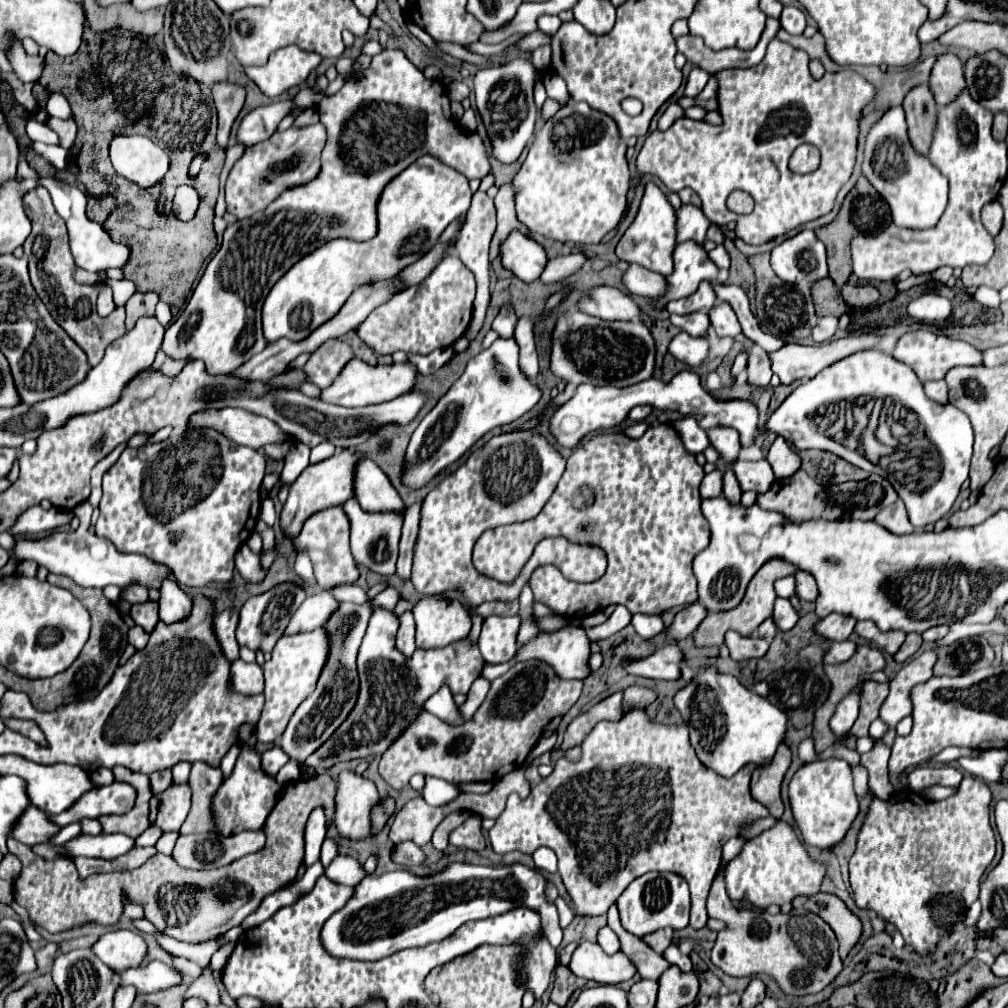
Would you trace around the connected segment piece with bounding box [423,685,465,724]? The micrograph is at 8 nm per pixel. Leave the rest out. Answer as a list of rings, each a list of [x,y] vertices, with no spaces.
[[[444,685],[441,690],[435,692],[435,696],[431,696],[429,700],[425,700],[423,704],[425,712],[435,714],[437,718],[449,722],[449,724],[463,724],[465,720],[459,716],[457,712],[457,704],[453,702],[453,696],[448,686]]]

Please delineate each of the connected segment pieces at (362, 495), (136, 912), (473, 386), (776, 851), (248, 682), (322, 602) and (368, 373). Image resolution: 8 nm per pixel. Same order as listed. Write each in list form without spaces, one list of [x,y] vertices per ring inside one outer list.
[[[368,457],[360,459],[353,476],[353,492],[363,510],[403,510],[405,504],[389,478]]]
[[[123,898],[123,916],[127,916],[129,920],[133,920],[133,918],[143,918],[143,908],[139,906],[139,904],[135,904],[135,902],[127,902],[125,898]]]
[[[499,338],[467,362],[459,380],[439,398],[435,408],[421,420],[411,436],[405,456],[407,468],[403,474],[403,482],[409,488],[427,484],[447,464],[461,458],[463,452],[469,450],[485,432],[519,420],[539,402],[541,390],[521,372],[517,358],[517,342],[513,338]]]
[[[771,828],[747,842],[735,860],[727,862],[725,880],[731,900],[749,900],[757,908],[769,904],[791,902],[799,894],[817,894],[821,880],[825,878],[825,866],[815,864],[805,854],[801,842],[791,828]]]
[[[237,658],[231,664],[231,680],[233,680],[233,690],[239,694],[259,694],[263,692],[263,670],[257,662],[243,662]]]
[[[321,590],[317,594],[311,594],[299,606],[299,610],[291,616],[283,634],[289,636],[289,634],[299,634],[299,632],[305,632],[305,630],[321,628],[323,622],[329,618],[331,610],[335,610],[335,606],[337,606],[337,600],[329,592]]]
[[[351,358],[339,376],[333,380],[331,386],[321,388],[321,398],[347,406],[347,408],[357,408],[357,406],[369,406],[369,404],[379,404],[397,398],[403,392],[409,392],[413,386],[413,376],[415,376],[415,366],[411,364],[393,364],[393,366],[369,366],[359,358]]]

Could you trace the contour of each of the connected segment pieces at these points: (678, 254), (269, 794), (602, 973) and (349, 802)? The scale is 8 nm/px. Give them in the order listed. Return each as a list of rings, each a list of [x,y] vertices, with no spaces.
[[[695,242],[677,244],[675,250],[673,250],[673,272],[669,276],[665,276],[665,284],[667,284],[665,294],[651,300],[651,308],[653,310],[663,310],[669,300],[679,300],[679,298],[691,296],[697,290],[701,280],[715,280],[717,274],[719,274],[719,268],[711,262],[711,258],[703,250],[703,246],[695,246]]]
[[[243,746],[233,774],[225,778],[223,786],[219,786],[213,802],[215,814],[219,818],[221,836],[239,834],[243,830],[261,830],[263,822],[267,820],[267,814],[277,804],[281,792],[283,788],[277,784],[277,780],[261,768],[261,752],[257,752],[253,746]]]
[[[581,942],[575,948],[569,962],[569,970],[575,976],[601,984],[619,984],[637,974],[635,966],[631,966],[631,960],[625,954],[603,954],[603,950],[599,950],[599,944],[593,942]]]
[[[351,770],[339,772],[335,790],[335,826],[343,838],[369,838],[369,808],[379,802],[375,784]]]

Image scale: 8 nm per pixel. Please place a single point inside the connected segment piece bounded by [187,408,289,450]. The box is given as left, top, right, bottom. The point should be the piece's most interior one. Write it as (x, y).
(243, 427)

